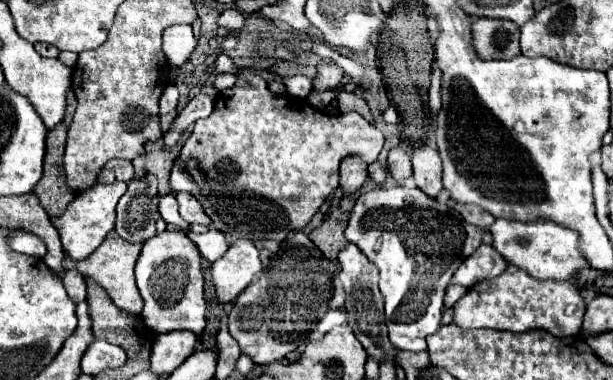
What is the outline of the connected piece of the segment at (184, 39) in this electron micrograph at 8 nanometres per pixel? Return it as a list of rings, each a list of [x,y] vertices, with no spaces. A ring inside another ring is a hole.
[[[174,24],[164,30],[164,54],[172,66],[182,66],[196,48],[192,26]]]

